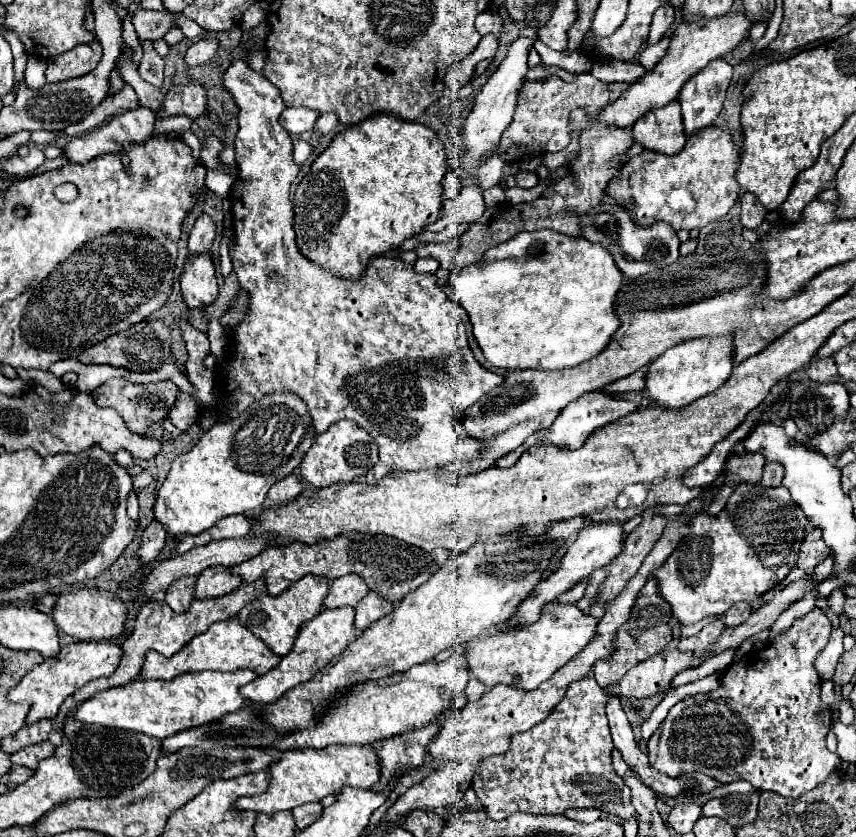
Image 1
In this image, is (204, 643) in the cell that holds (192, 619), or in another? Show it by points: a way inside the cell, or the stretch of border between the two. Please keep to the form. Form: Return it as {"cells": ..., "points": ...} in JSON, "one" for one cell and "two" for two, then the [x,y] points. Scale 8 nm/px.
{"cells":"two","points":[[148,653],[155,651],[165,658],[172,658],[174,653],[180,652],[195,636],[207,632],[215,622],[222,622],[223,620],[237,617]]}

